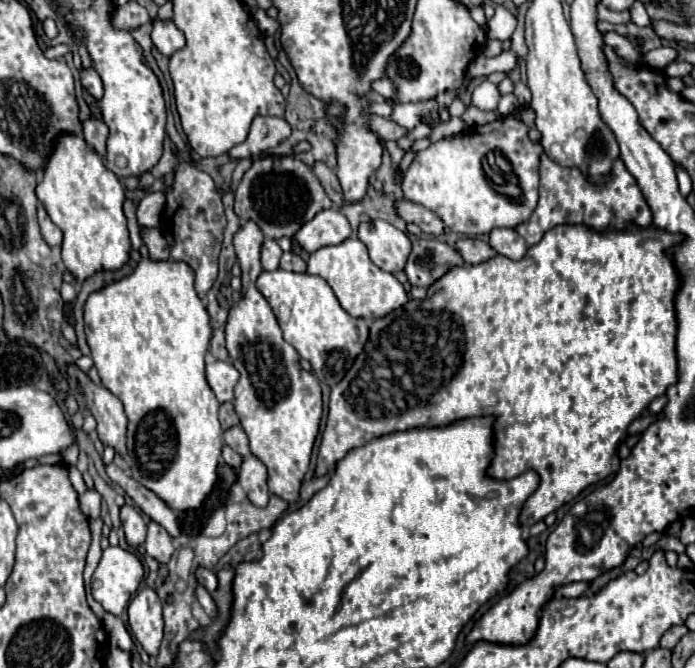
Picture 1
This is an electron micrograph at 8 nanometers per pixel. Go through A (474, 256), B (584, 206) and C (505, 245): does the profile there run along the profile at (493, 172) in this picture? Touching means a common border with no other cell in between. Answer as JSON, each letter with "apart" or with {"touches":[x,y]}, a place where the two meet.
{"A":{"touches":[469,237]},"B":{"touches":[537,192]},"C":{"touches":[499,227]}}

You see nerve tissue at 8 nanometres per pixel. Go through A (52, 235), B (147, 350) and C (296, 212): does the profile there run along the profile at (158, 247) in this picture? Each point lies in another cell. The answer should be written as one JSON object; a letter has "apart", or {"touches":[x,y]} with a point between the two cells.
{"A":"apart","B":{"touches":[150,258]},"C":"apart"}

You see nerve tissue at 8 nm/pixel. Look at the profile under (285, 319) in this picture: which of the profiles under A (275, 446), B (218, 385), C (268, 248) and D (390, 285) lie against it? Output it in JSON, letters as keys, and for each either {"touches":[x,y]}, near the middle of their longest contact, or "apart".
{"A":{"touches":[274,315]},"B":"apart","C":{"touches":[270,270]},"D":{"touches":[337,297]}}

